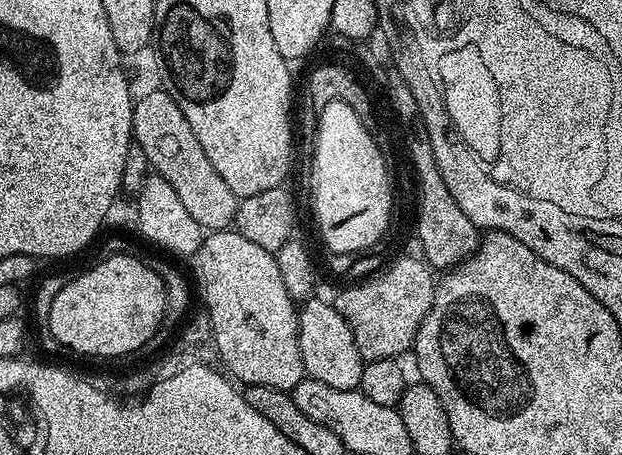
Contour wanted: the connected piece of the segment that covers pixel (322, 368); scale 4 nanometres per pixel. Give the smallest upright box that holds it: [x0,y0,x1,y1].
[298,299,365,389]

